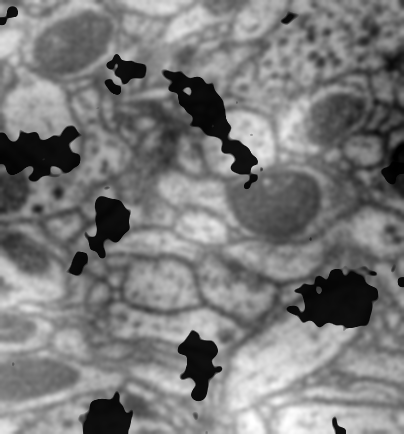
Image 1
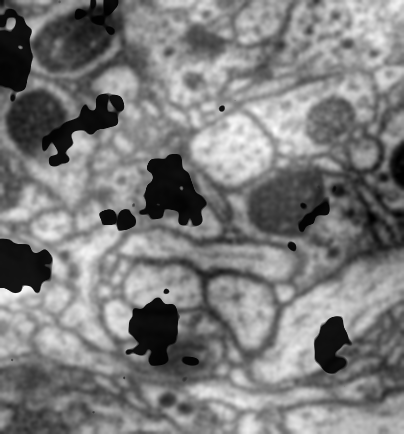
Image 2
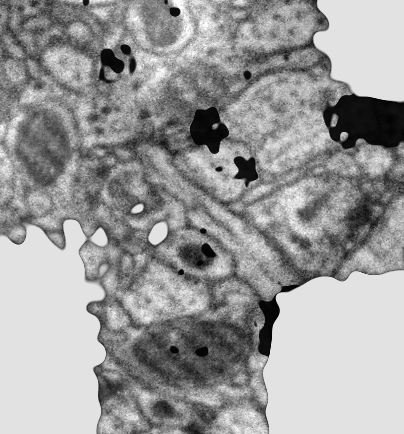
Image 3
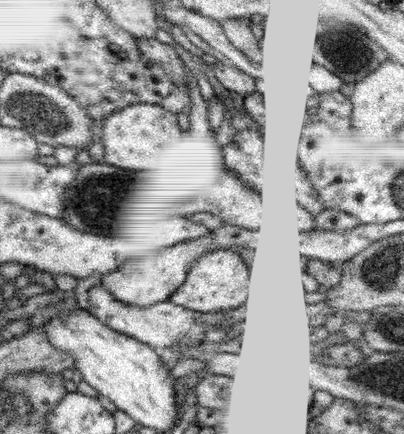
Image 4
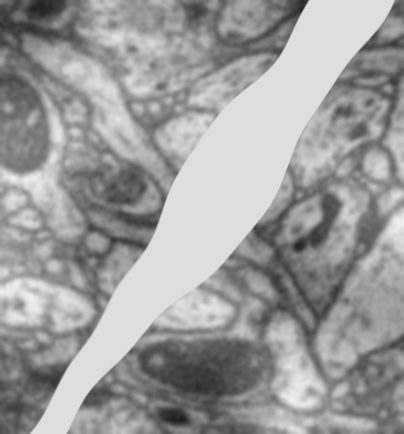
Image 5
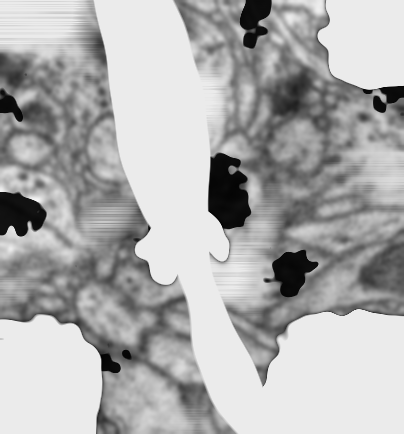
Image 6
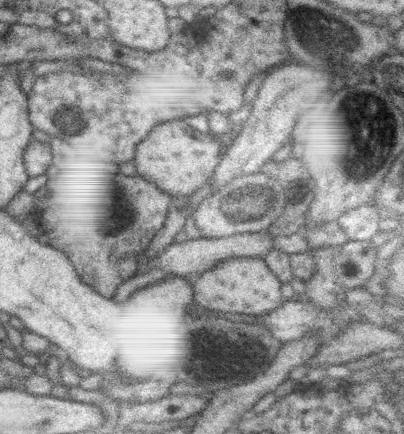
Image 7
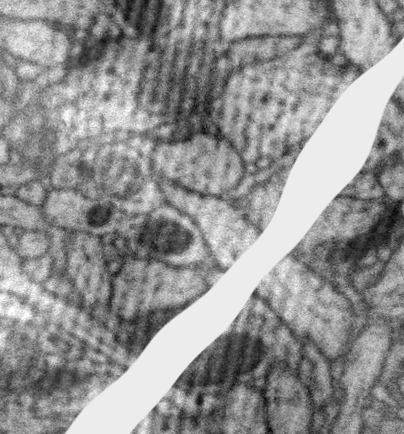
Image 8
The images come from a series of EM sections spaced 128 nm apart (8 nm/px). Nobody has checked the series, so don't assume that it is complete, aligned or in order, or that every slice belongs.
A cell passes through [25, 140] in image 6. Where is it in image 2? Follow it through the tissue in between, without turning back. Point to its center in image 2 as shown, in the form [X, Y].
[363, 154]

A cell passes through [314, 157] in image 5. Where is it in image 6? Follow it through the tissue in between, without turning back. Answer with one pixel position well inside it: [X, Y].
[32, 109]

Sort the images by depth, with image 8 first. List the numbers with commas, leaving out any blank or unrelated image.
8, 3, 5, 7, 2, 1, 4, 6

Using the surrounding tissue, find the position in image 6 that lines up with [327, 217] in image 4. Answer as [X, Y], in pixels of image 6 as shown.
[351, 202]

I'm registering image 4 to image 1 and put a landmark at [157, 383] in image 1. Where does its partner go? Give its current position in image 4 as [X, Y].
[207, 380]

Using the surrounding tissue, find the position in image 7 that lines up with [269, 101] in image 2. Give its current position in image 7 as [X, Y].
[134, 101]

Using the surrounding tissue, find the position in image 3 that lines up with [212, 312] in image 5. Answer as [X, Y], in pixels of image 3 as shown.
[187, 295]

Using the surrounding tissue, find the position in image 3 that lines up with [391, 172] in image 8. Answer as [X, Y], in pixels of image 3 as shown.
[366, 151]

